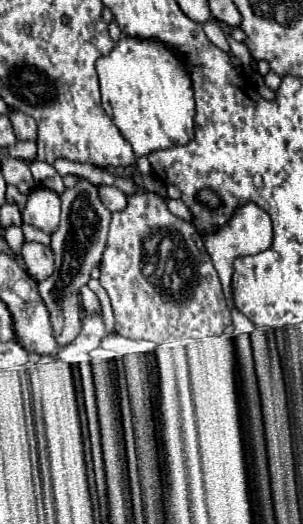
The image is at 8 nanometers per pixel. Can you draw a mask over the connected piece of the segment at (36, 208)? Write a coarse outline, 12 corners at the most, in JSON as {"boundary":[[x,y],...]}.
{"boundary":[[32,189],[22,217],[52,235],[60,223],[60,197]]}

